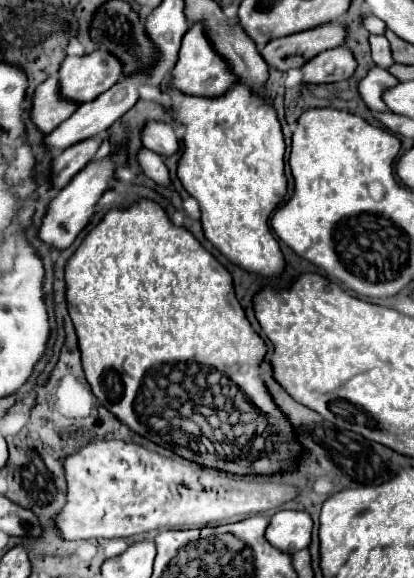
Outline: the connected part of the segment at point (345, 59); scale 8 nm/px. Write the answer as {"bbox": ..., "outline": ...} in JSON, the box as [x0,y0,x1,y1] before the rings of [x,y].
{"bbox":[301,47,357,83],"outline":[[[349,47],[329,49],[319,53],[301,67],[305,83],[335,83],[349,79],[357,67],[357,61]]]}

